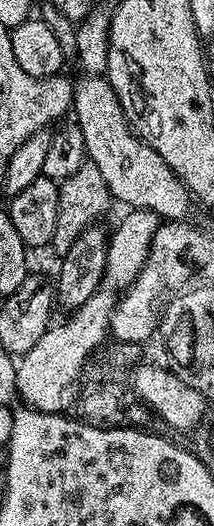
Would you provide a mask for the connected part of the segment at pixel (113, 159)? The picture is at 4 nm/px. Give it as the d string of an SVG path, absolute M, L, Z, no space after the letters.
M83 75L74 86L72 110L75 123L84 135L87 159L100 169L111 197L134 210L156 213L161 219L178 222L185 219L192 198L185 184L171 170L156 150L135 135L123 114L115 91L105 77Z

